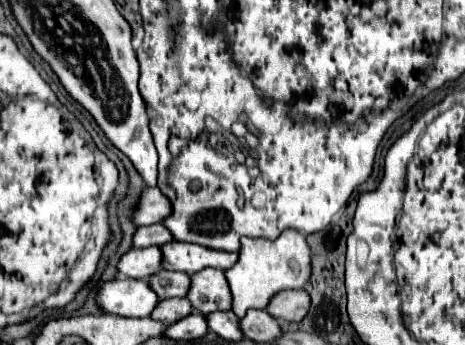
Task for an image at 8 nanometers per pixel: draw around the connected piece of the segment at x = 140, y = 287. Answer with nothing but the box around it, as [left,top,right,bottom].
[98,279,160,317]

